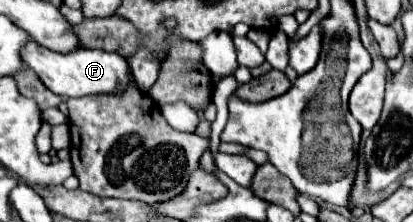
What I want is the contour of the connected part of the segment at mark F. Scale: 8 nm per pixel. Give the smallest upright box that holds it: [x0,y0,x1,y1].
[19,41,129,97]

